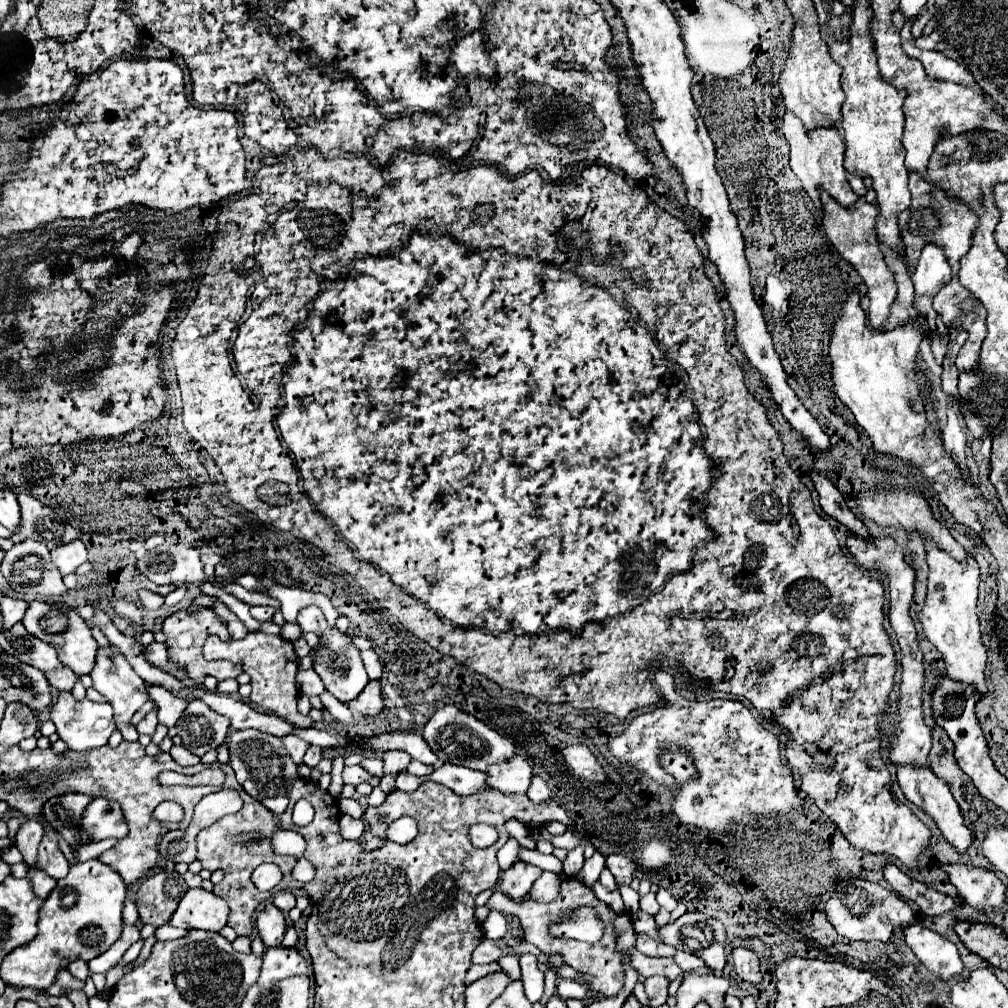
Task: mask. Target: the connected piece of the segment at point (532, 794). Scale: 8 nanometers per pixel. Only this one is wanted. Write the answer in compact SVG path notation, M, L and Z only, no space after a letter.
M534 776L532 786L530 786L530 790L528 790L526 796L528 796L532 802L546 802L548 798L552 798L552 792L550 792L548 784L546 784L540 776Z

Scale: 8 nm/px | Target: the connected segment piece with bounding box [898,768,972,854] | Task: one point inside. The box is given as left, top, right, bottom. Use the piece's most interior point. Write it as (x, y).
(920, 786)

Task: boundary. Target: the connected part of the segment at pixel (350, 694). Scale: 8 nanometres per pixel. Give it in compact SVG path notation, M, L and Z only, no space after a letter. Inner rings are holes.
M342 632L340 636L328 636L322 644L326 646L314 658L314 670L322 678L326 690L342 702L356 698L368 684L358 648Z

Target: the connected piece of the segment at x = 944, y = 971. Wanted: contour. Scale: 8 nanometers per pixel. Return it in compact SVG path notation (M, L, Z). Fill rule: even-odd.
M918 924L908 926L904 934L906 934L906 944L938 980L948 982L964 972L964 964L956 946L946 938L942 938L940 934L922 928Z

